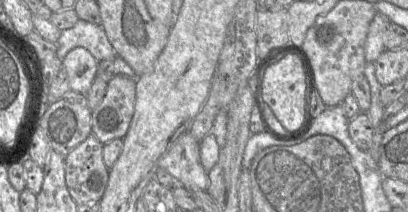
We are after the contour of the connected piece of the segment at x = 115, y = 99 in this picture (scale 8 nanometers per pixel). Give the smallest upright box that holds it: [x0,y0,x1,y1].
[92,75,136,144]

